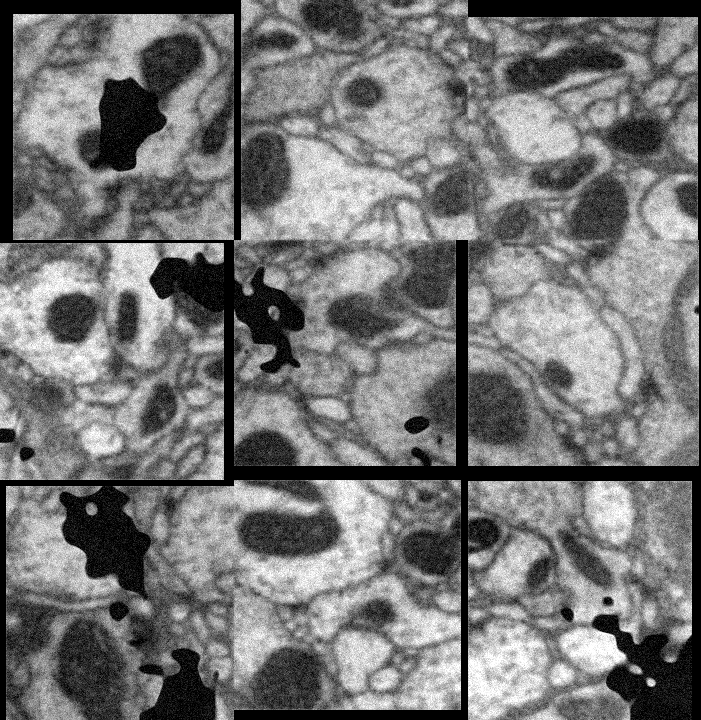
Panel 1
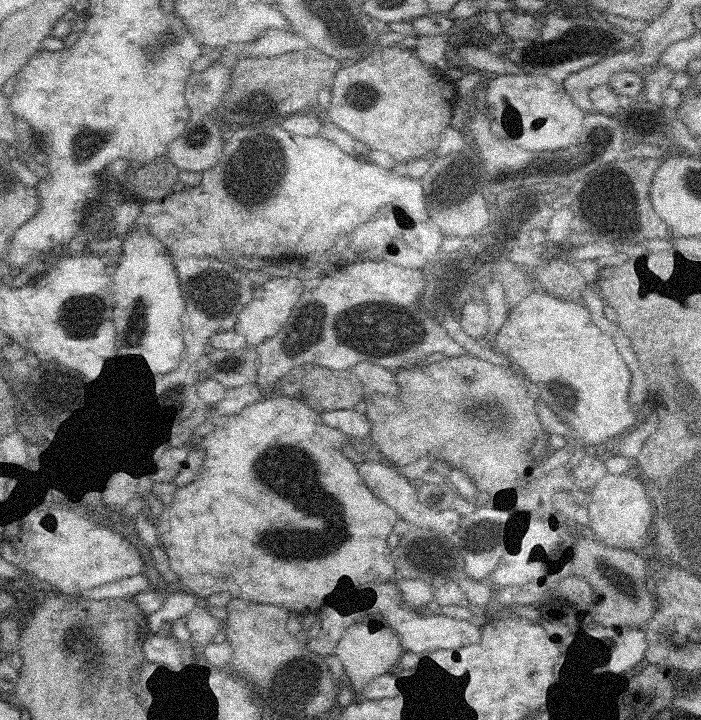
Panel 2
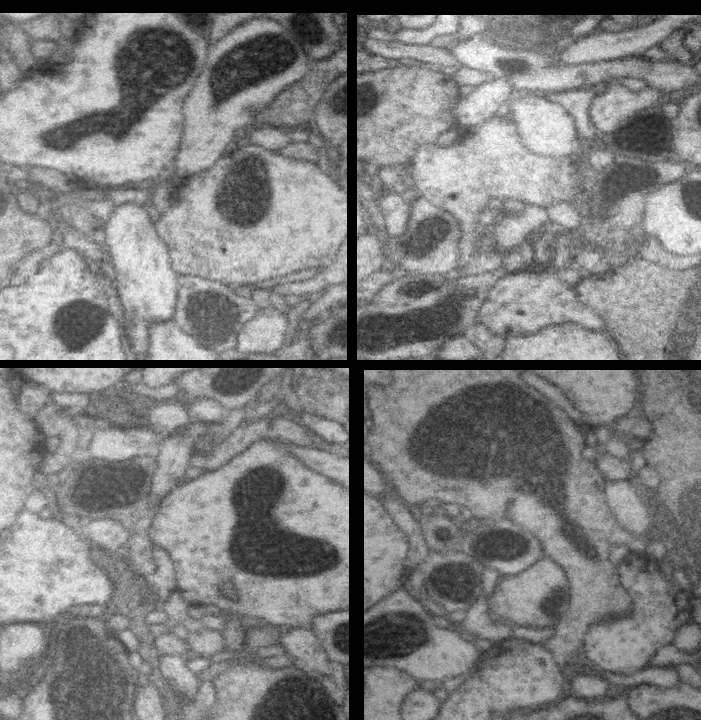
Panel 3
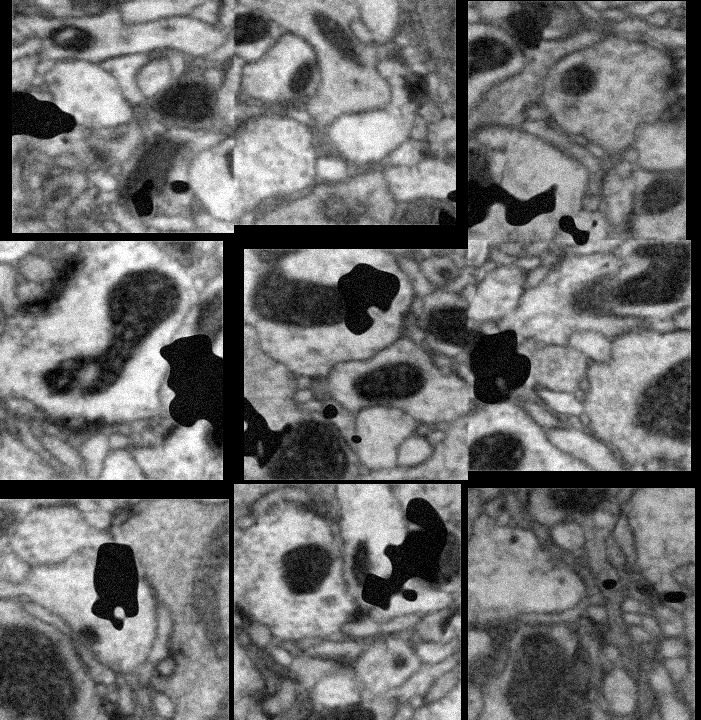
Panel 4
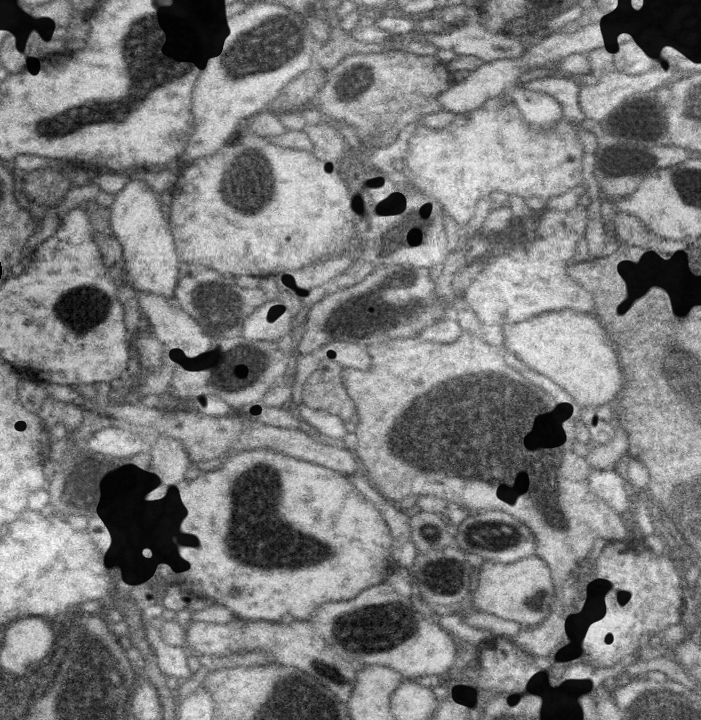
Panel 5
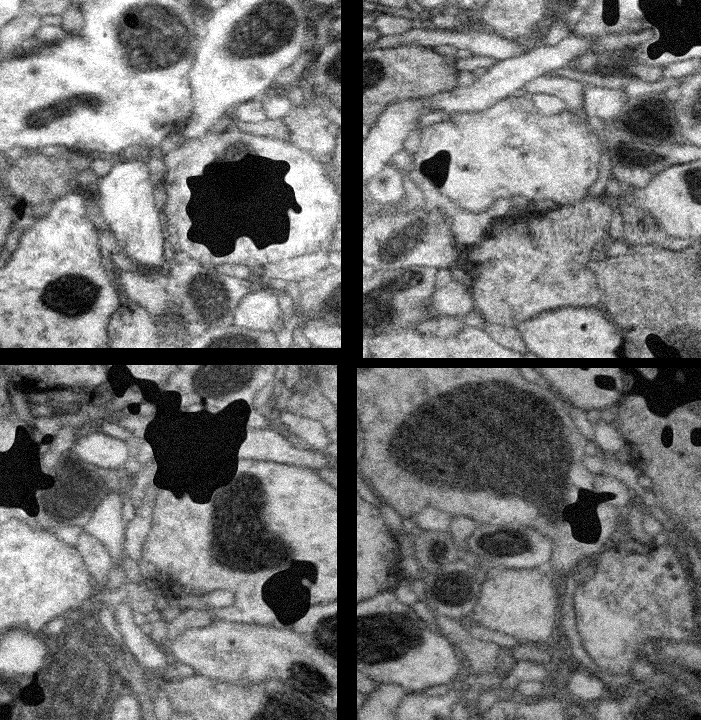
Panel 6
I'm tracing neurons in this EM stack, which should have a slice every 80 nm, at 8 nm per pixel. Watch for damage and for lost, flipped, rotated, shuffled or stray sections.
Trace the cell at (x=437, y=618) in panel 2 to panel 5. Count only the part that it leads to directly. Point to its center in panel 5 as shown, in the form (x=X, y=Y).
(x=381, y=628)

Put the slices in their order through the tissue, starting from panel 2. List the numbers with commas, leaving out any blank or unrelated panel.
2, 1, 4, 3, 5, 6

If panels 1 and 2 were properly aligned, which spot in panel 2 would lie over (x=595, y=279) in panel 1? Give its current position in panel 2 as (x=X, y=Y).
(x=597, y=294)

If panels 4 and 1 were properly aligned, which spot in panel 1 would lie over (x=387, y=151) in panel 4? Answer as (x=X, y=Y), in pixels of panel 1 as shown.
(x=620, y=658)

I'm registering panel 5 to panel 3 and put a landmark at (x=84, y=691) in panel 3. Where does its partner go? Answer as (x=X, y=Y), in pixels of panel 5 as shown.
(x=86, y=683)

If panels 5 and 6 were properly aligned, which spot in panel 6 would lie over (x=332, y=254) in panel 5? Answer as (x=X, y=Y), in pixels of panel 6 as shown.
(x=322, y=241)

